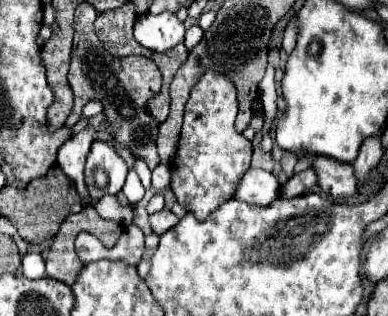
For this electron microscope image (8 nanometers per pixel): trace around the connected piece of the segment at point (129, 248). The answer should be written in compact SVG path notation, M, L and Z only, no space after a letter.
M128 226L124 228L120 238L112 250L108 250L106 260L122 260L138 266L144 252L144 234L138 226Z

